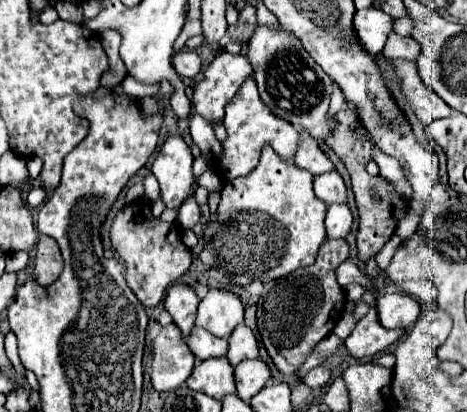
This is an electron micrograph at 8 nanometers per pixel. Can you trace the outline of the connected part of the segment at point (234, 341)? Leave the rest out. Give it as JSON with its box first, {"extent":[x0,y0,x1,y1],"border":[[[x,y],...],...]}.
{"extent":[227,324,259,366],"border":[[[239,324],[229,338],[227,360],[231,366],[237,366],[245,358],[259,358],[259,348],[253,332],[245,324]]]}

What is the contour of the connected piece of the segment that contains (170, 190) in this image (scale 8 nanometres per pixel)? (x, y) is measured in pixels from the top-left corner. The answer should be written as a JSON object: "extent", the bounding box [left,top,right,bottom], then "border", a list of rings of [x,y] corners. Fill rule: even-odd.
{"extent":[151,136,193,210],"border":[[[169,136],[153,162],[151,172],[161,184],[161,200],[165,208],[179,210],[189,196],[193,178],[193,154],[181,136]]]}

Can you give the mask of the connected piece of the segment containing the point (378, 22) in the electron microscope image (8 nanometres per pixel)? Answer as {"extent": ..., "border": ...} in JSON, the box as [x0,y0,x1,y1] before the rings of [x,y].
{"extent":[353,8,393,54],"border":[[[379,8],[357,10],[353,18],[353,30],[365,52],[379,54],[385,46],[387,34],[393,30],[393,18]]]}

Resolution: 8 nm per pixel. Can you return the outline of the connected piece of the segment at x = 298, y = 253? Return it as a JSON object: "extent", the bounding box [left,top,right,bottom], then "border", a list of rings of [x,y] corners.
{"extent":[199,146,327,282],"border":[[[265,146],[251,174],[223,186],[217,220],[209,220],[201,234],[203,250],[199,252],[199,260],[209,268],[219,268],[233,282],[239,276],[269,282],[301,266],[311,266],[319,246],[327,238],[323,234],[327,204],[315,198],[311,182],[311,174],[299,170],[293,162],[283,162],[271,146]]]}

